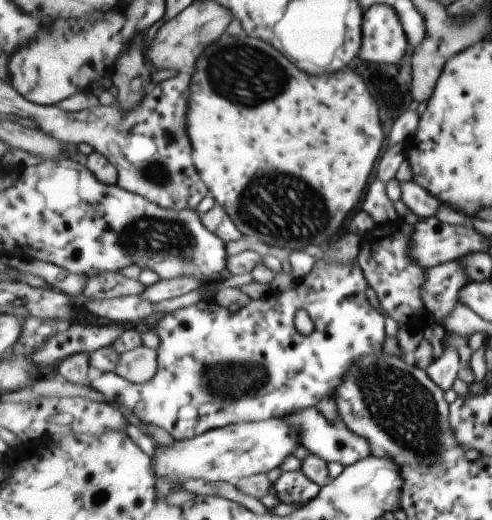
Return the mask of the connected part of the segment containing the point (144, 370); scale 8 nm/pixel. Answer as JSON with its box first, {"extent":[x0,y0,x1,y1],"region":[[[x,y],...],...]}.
{"extent":[114,345,158,384],"region":[[[142,345],[121,354],[119,366],[115,368],[114,373],[129,382],[143,384],[153,380],[158,369],[158,352]]]}

